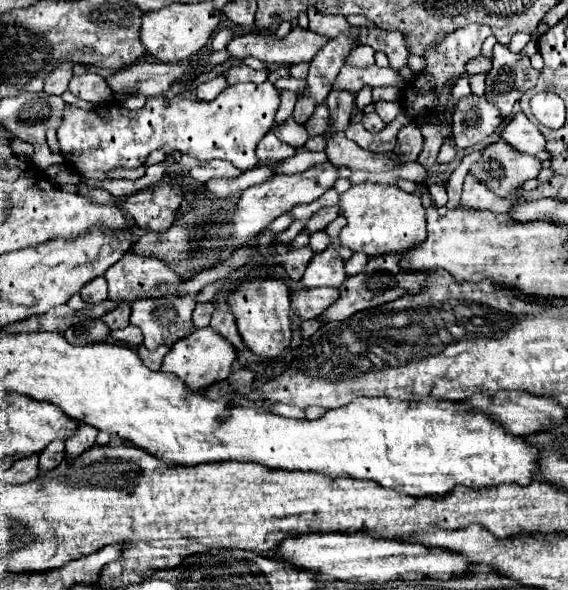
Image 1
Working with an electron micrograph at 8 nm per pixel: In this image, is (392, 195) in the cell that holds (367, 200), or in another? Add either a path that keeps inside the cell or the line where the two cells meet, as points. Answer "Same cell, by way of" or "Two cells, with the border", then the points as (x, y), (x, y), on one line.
Same cell, by way of (380, 199)

